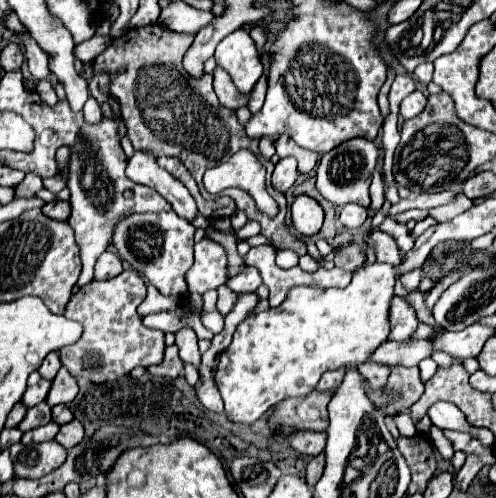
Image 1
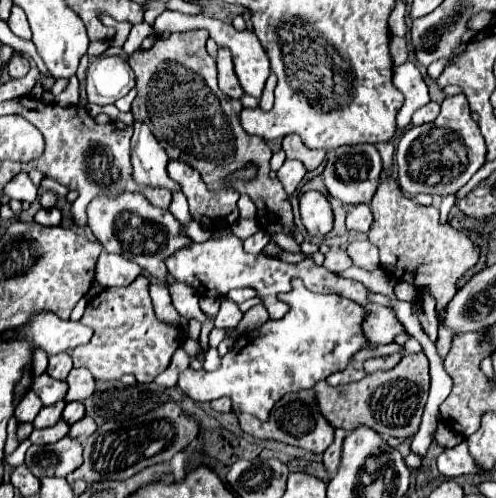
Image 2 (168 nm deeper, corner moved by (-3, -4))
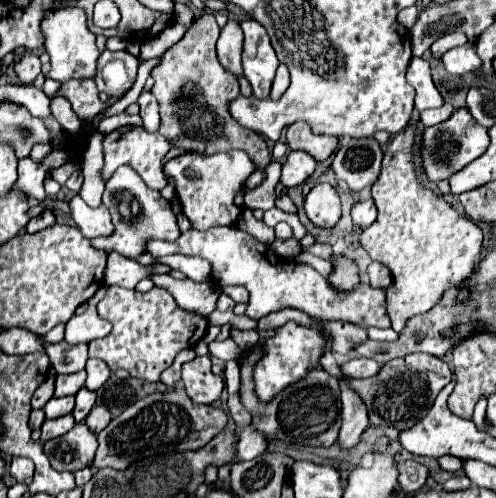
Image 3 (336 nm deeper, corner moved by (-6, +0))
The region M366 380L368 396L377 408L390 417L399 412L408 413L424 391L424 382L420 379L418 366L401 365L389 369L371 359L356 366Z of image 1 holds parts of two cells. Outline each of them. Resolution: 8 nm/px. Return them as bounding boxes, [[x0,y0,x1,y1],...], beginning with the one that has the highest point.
[[356,359,390,390],[368,365,424,417]]

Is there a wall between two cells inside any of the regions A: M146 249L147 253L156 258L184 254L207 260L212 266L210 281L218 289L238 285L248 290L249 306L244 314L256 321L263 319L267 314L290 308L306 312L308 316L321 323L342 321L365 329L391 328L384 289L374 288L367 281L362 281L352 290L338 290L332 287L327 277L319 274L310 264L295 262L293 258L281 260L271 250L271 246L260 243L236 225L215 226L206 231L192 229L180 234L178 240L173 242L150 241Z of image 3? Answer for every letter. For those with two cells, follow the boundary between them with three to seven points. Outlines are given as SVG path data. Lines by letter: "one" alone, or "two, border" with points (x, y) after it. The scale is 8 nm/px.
A: one

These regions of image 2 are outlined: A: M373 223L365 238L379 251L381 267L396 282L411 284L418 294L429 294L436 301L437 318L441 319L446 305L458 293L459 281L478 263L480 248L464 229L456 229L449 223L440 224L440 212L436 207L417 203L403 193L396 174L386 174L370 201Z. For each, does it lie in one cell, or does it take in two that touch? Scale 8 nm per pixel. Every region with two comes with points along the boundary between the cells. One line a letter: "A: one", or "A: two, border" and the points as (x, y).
A: one

